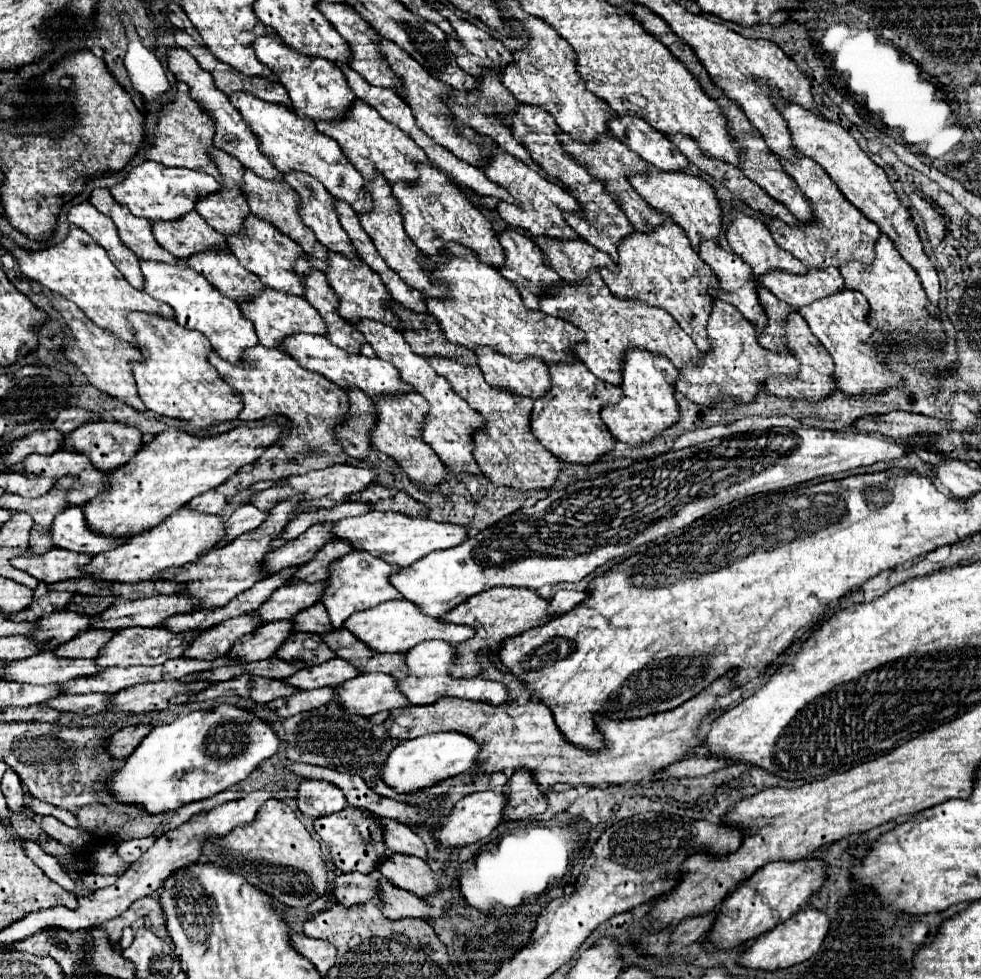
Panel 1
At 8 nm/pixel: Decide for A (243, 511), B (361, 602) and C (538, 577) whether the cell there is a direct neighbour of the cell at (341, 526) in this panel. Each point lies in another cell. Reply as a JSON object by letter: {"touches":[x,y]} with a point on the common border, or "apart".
{"A":"apart","B":{"touches":[378,557]},"C":{"touches":[436,550]}}

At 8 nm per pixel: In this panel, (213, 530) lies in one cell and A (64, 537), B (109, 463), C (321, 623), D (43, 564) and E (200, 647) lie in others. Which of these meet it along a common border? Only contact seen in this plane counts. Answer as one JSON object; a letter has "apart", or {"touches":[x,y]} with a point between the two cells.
{"A":{"touches":[109,549]},"B":"apart","C":"apart","D":{"touches":[85,565]},"E":"apart"}

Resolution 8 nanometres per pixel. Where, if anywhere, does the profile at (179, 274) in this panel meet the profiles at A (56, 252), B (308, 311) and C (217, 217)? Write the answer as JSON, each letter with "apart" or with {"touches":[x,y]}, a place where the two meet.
{"A":{"touches":[161,301]},"B":{"touches":[250,321]},"C":"apart"}

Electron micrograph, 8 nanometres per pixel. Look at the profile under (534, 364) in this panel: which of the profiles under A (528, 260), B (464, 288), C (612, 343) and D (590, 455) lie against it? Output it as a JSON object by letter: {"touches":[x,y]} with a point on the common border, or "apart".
{"A":"apart","B":{"touches":[511,357]},"C":"apart","D":{"touches":[549,382]}}

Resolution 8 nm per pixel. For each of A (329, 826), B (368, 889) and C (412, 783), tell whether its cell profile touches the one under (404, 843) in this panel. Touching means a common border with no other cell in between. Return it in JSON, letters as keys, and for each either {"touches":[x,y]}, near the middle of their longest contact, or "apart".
{"A":{"touches":[383,834]},"B":"apart","C":"apart"}

